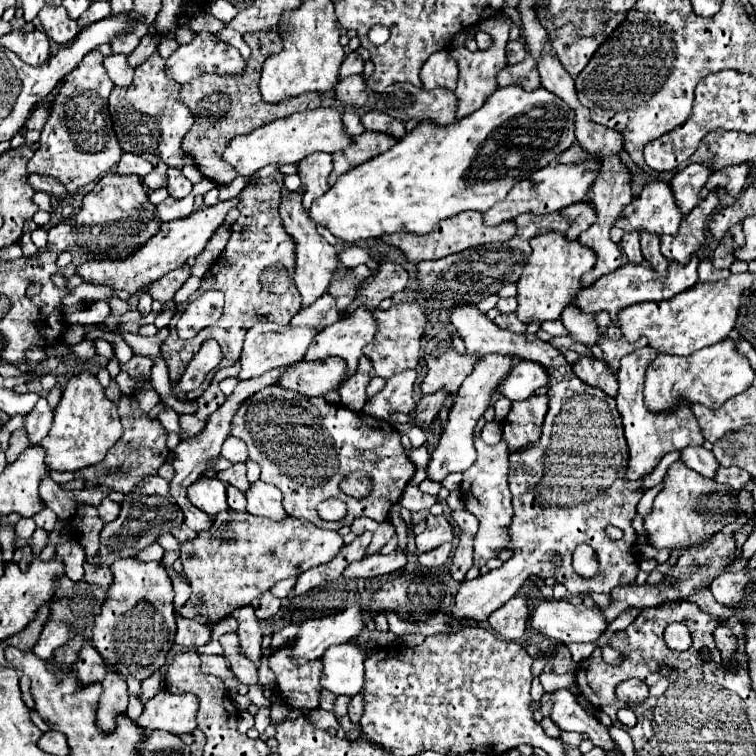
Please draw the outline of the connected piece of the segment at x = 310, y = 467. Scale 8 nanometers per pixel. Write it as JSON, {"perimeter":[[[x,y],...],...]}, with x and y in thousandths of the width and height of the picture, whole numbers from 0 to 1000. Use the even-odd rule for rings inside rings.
{"perimeter":[[[356,509],[348,517],[324,528],[324,533],[319,533],[316,546],[311,546],[306,557],[306,575],[327,586],[329,607],[345,615],[345,634],[351,639],[364,642],[374,652],[374,671],[380,681],[406,687],[425,700],[446,702],[454,694],[464,694],[467,687],[478,681],[491,684],[496,689],[509,689],[517,668],[528,663],[533,647],[549,628],[549,615],[538,604],[536,591],[530,589],[530,575],[517,560],[496,554],[483,546],[470,546],[448,533],[433,533],[430,525],[403,525],[403,522],[396,522],[393,517],[380,517],[369,509]],[[470,623],[483,623],[485,628],[491,628],[491,649],[480,660],[459,657],[448,647],[451,636]],[[438,657],[459,665],[459,681],[448,689],[427,689],[419,681],[419,668]]]}

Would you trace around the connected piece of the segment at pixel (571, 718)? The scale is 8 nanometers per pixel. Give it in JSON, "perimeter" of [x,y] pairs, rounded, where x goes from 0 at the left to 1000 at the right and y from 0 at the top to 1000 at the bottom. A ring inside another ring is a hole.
{"perimeter":[[[737,911],[726,917],[731,925],[729,935],[729,954],[742,964],[742,967],[763,967],[763,970],[776,970],[784,985],[800,991],[800,996],[813,991],[811,978],[806,975],[803,964],[784,948],[779,946],[761,925],[761,919],[750,911]]]}

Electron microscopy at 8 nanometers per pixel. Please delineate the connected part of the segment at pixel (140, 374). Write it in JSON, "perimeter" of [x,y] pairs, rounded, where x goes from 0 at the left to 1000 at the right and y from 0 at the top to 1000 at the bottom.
{"perimeter":[[[179,470],[171,480],[165,480],[165,483],[160,483],[160,488],[163,491],[168,491],[176,501],[197,501],[197,493],[200,493],[200,483],[202,483],[202,478],[200,475],[194,475],[194,472],[184,472],[184,470]]]}

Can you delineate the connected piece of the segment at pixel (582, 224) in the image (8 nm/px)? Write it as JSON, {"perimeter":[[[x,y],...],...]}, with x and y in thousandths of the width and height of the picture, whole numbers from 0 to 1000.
{"perimeter":[[[766,266],[766,269],[755,271],[755,274],[747,274],[742,282],[745,282],[750,290],[758,292],[755,303],[747,308],[750,316],[763,316],[766,308],[771,308],[774,303],[779,303],[779,300],[787,295],[787,287],[790,287],[784,271],[776,269],[776,266]]]}

